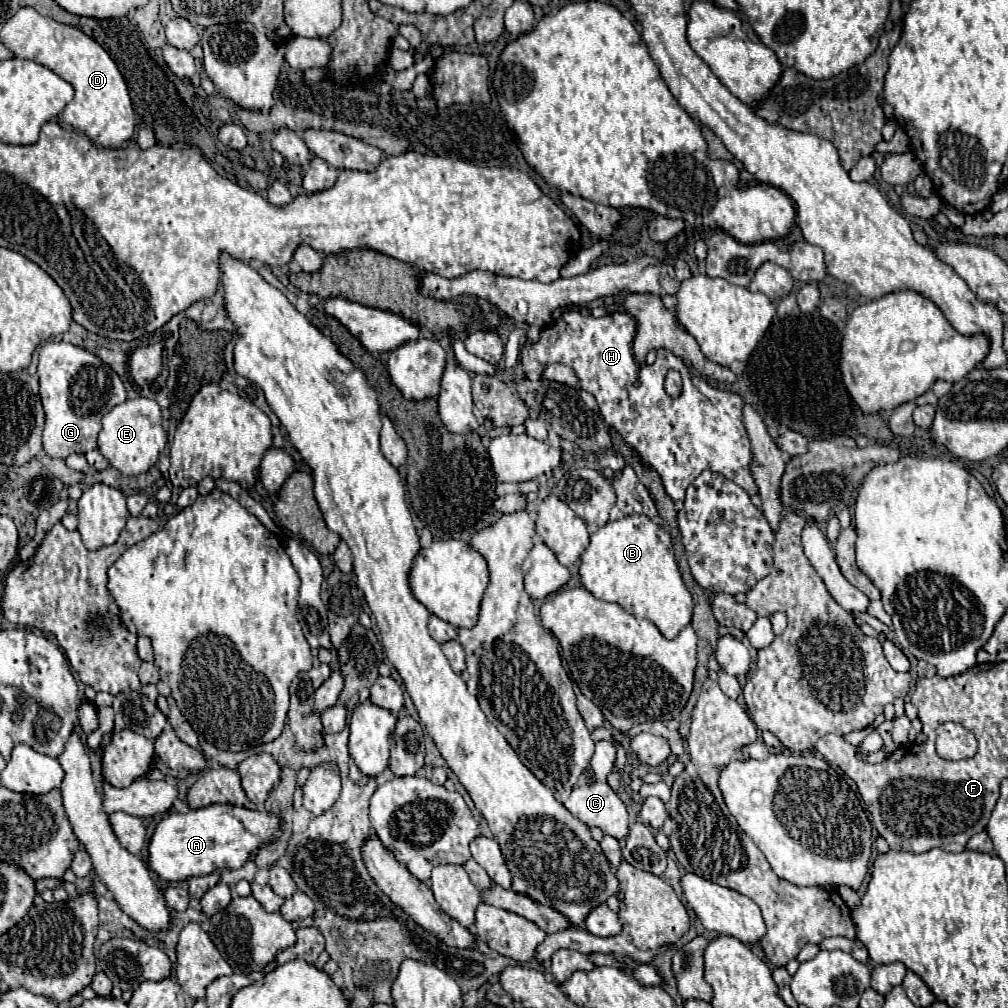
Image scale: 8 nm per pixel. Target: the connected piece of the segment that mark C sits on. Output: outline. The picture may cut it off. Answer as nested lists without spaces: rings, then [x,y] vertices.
[[[607,783],[575,785],[565,807],[587,827],[599,827],[605,835],[623,839],[627,835],[629,813],[621,797]]]

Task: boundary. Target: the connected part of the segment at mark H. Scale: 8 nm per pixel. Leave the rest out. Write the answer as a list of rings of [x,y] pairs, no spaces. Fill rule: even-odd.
[[[567,311],[553,325],[547,325],[535,343],[523,345],[521,365],[531,381],[543,379],[545,367],[551,363],[571,367],[579,379],[579,387],[597,399],[597,405],[607,425],[611,425],[623,437],[625,445],[639,457],[639,461],[645,467],[659,473],[661,483],[673,501],[683,501],[685,489],[705,469],[725,475],[727,479],[743,487],[749,495],[755,495],[757,485],[749,471],[751,445],[743,425],[741,397],[712,387],[707,380],[694,376],[679,357],[675,357],[665,349],[657,350],[657,359],[653,365],[639,365],[633,357],[633,337],[635,337],[635,319],[629,313],[611,313],[607,317],[597,319],[591,315],[581,315],[579,311]],[[669,369],[681,373],[682,392],[677,399],[671,399],[663,389],[663,381]]]

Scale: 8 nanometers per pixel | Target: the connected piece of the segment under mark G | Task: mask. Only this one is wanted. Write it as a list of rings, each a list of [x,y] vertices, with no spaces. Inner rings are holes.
[[[49,341],[39,347],[39,395],[45,409],[43,449],[49,457],[65,459],[71,453],[97,449],[101,417],[125,401],[125,387],[119,375],[97,355],[65,341]]]

